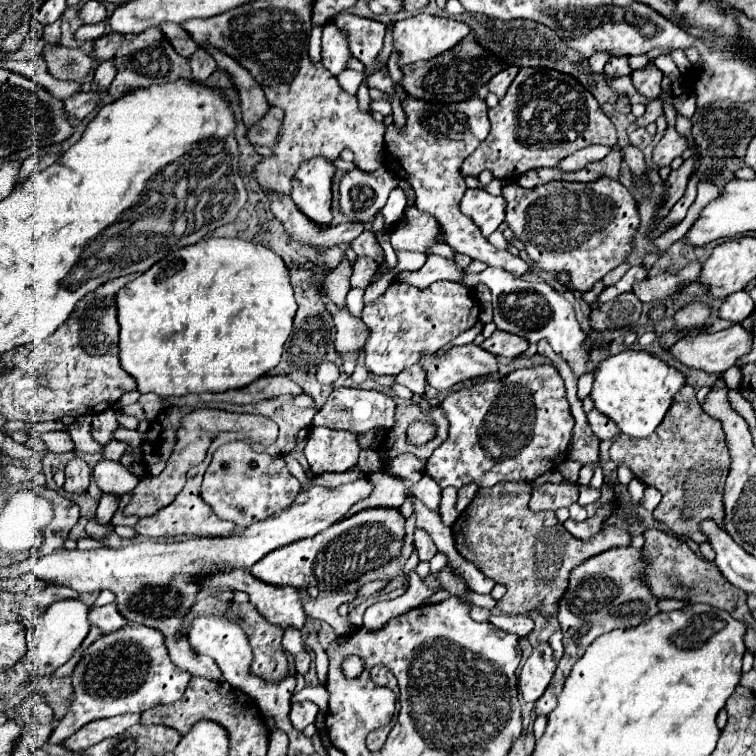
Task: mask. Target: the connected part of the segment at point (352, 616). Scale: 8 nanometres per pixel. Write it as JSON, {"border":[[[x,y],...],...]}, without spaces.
{"border":[[[370,598],[368,600],[364,600],[362,604],[358,604],[354,610],[350,610],[350,614],[348,614],[348,620],[356,626],[356,628],[362,625],[362,618],[364,614],[364,610],[370,606]]]}

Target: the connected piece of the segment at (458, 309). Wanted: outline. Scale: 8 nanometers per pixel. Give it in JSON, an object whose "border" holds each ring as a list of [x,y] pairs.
{"border":[[[392,282],[388,290],[372,304],[364,306],[362,320],[370,328],[370,338],[364,348],[366,368],[376,374],[398,376],[402,370],[420,360],[422,352],[434,354],[450,344],[460,332],[478,322],[480,304],[472,292],[452,282],[436,282],[426,290],[418,290],[404,282]]]}

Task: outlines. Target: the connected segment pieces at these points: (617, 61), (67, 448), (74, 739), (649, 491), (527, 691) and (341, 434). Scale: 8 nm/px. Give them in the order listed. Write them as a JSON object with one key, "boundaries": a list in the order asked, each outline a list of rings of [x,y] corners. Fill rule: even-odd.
{"boundaries":[[[[610,56],[608,62],[606,62],[606,74],[608,74],[608,76],[628,76],[628,74],[630,74],[628,58]]],[[[51,431],[43,433],[41,439],[46,445],[47,451],[54,454],[72,452],[74,446],[70,444],[70,436],[67,431]]],[[[122,714],[122,716],[112,716],[108,720],[94,720],[84,724],[78,732],[74,732],[68,740],[64,740],[64,748],[70,752],[82,752],[94,744],[98,744],[104,738],[118,736],[132,724],[140,722],[140,714]]],[[[646,486],[646,492],[644,492],[642,500],[640,500],[640,506],[646,508],[646,510],[654,510],[660,504],[660,498],[662,498],[662,494],[656,488]]],[[[548,642],[538,644],[520,672],[518,686],[526,702],[536,702],[544,694],[546,686],[554,676],[554,670],[556,670],[556,660],[550,644]]],[[[314,426],[308,434],[304,454],[310,468],[318,472],[346,472],[358,462],[358,434]]]]}

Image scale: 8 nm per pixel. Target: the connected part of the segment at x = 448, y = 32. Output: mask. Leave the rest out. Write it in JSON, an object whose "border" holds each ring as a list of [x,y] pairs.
{"border":[[[416,14],[404,20],[394,22],[392,28],[392,38],[394,38],[394,48],[392,52],[400,52],[400,64],[414,64],[418,60],[430,60],[450,48],[454,48],[464,36],[468,34],[468,26],[450,18],[438,18],[430,14]]]}

